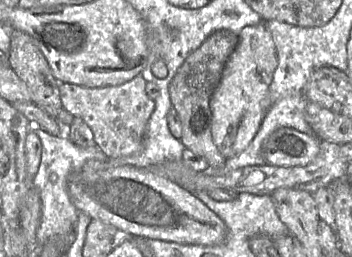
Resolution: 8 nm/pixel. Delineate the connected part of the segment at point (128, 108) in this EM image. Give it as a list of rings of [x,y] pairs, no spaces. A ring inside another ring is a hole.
[[[139,74],[119,85],[84,87],[65,83],[58,88],[62,107],[89,126],[96,146],[108,158],[120,158],[134,155],[143,148],[148,121],[155,109],[155,102],[147,96],[145,86],[146,81]]]

